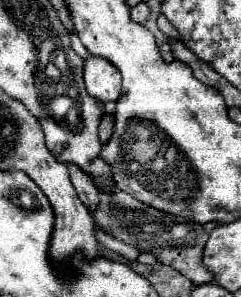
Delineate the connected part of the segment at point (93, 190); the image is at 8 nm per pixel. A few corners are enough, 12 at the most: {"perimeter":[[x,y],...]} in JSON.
{"perimeter":[[70,164],[70,178],[82,204],[98,204],[98,186],[80,166]]}

